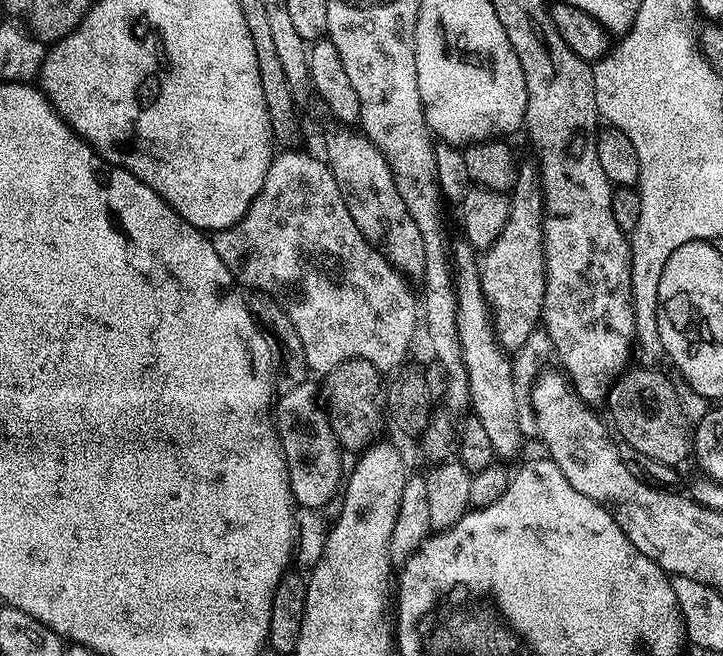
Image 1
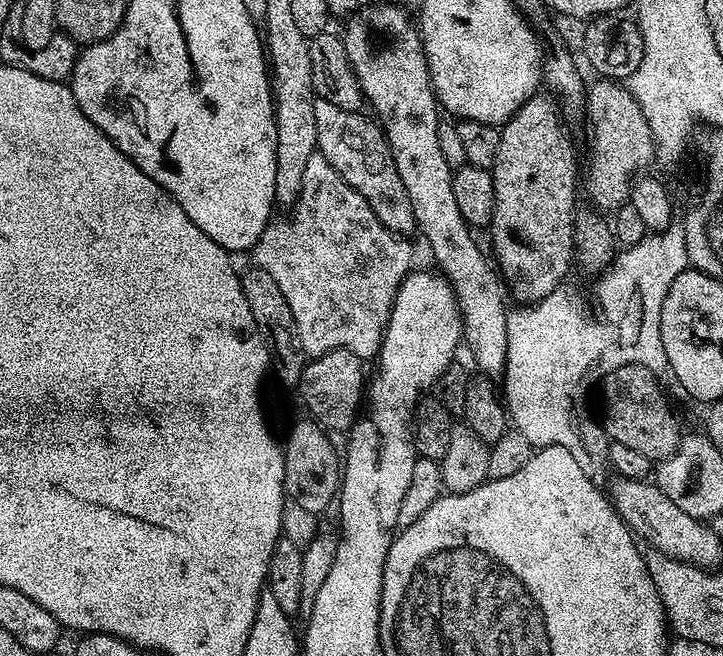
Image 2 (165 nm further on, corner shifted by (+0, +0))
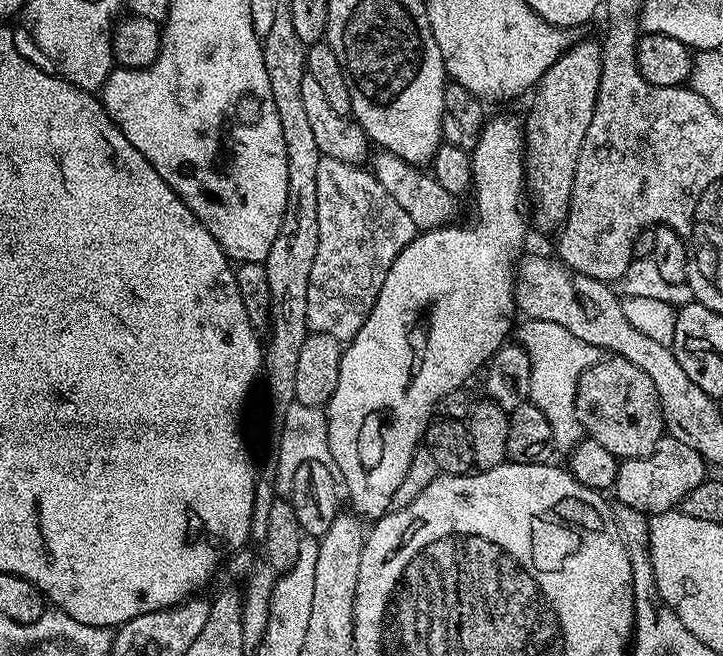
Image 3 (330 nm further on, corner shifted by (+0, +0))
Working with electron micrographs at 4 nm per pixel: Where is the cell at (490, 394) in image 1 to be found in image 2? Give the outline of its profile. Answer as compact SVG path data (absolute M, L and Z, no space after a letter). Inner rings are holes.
M373 3L361 8L347 21L348 29L342 32L346 46L346 54L350 58L350 66L360 79L360 88L364 91L365 101L376 108L389 108L386 135L388 145L394 158L394 166L398 166L398 175L402 177L402 186L406 186L406 194L410 194L410 202L414 206L414 218L419 235L424 235L426 243L432 247L432 256L441 273L452 286L456 301L460 303L460 319L462 321L462 340L472 351L472 360L476 363L477 373L503 373L508 339L506 338L506 322L508 321L509 305L504 305L506 288L502 277L494 267L489 253L480 249L475 240L473 229L462 218L462 210L458 210L458 202L454 198L452 185L453 168L447 164L438 146L438 126L441 117L438 113L436 91L432 89L432 74L428 67L428 59L424 53L424 40L420 37L420 29L396 4Z

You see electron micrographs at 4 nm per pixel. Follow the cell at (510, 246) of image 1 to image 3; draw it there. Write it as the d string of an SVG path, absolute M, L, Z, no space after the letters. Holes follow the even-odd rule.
M584 38L577 39L556 59L554 66L539 77L532 109L528 117L523 117L524 187L530 197L530 220L544 232L555 233L568 216L570 194L574 190L574 170L578 166L582 138L586 138L590 118L594 118L601 78L600 44Z

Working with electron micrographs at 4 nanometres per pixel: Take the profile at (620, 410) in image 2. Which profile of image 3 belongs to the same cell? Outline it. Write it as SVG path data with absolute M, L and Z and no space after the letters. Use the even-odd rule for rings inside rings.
M615 354L594 362L578 378L576 413L585 437L606 446L621 461L646 458L666 435L658 390L654 390L650 374Z

